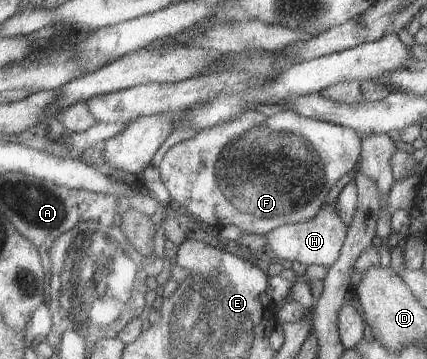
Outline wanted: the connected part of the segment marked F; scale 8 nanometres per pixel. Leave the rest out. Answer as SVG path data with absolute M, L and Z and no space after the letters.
M246 109L230 120L200 129L194 137L176 143L169 148L163 154L161 162L159 162L159 177L167 190L167 194L171 196L172 205L177 207L185 217L192 218L195 222L202 222L215 229L226 226L226 224L234 224L241 232L265 235L268 231L276 227L285 224L303 223L314 218L316 213L325 204L327 200L326 194L328 194L328 190L332 188L332 185L343 174L352 174L357 169L360 145L359 134L355 130L340 126L339 124L303 117L292 111L278 111L275 114L264 115L256 110Z

